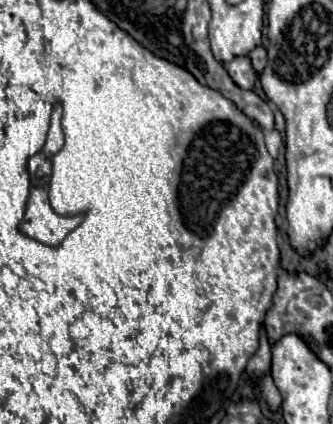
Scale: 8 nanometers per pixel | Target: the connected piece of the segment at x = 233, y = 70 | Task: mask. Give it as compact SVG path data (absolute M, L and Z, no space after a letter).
M240 57L240 59L234 59L232 63L226 63L224 65L228 75L232 77L232 81L242 87L242 89L254 89L254 83L256 83L256 73L252 71L252 65L250 65L250 59L248 57Z

